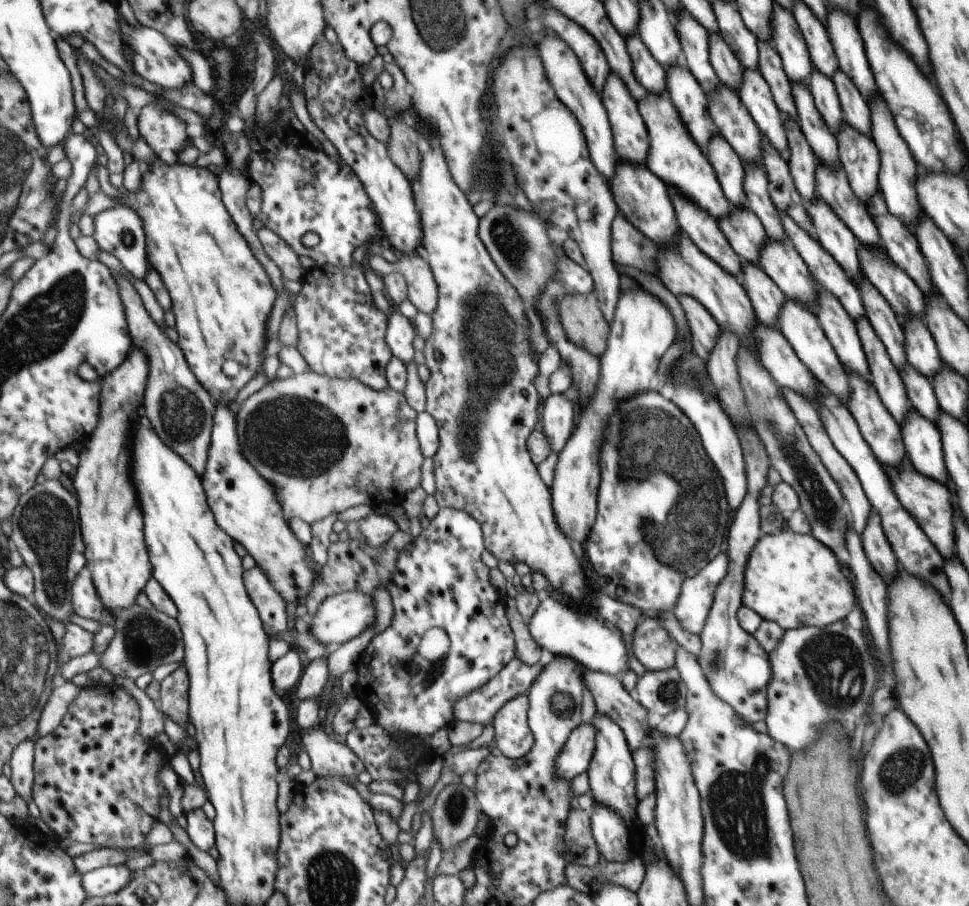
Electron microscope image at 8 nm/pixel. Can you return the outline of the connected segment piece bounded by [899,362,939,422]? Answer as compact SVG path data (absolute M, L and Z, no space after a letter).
M907 362L900 368L899 374L906 390L909 406L923 418L927 417L934 422L939 412L939 405L932 385Z

